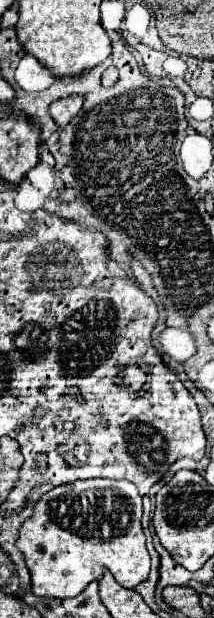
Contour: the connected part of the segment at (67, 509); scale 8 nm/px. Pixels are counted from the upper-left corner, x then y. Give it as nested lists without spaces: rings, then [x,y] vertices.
[[[75,480],[49,490],[33,508],[33,516],[21,526],[17,548],[25,554],[31,572],[33,594],[51,598],[75,598],[89,582],[109,570],[125,588],[135,588],[149,576],[149,552],[145,548],[145,534],[141,528],[141,496],[129,480]]]

